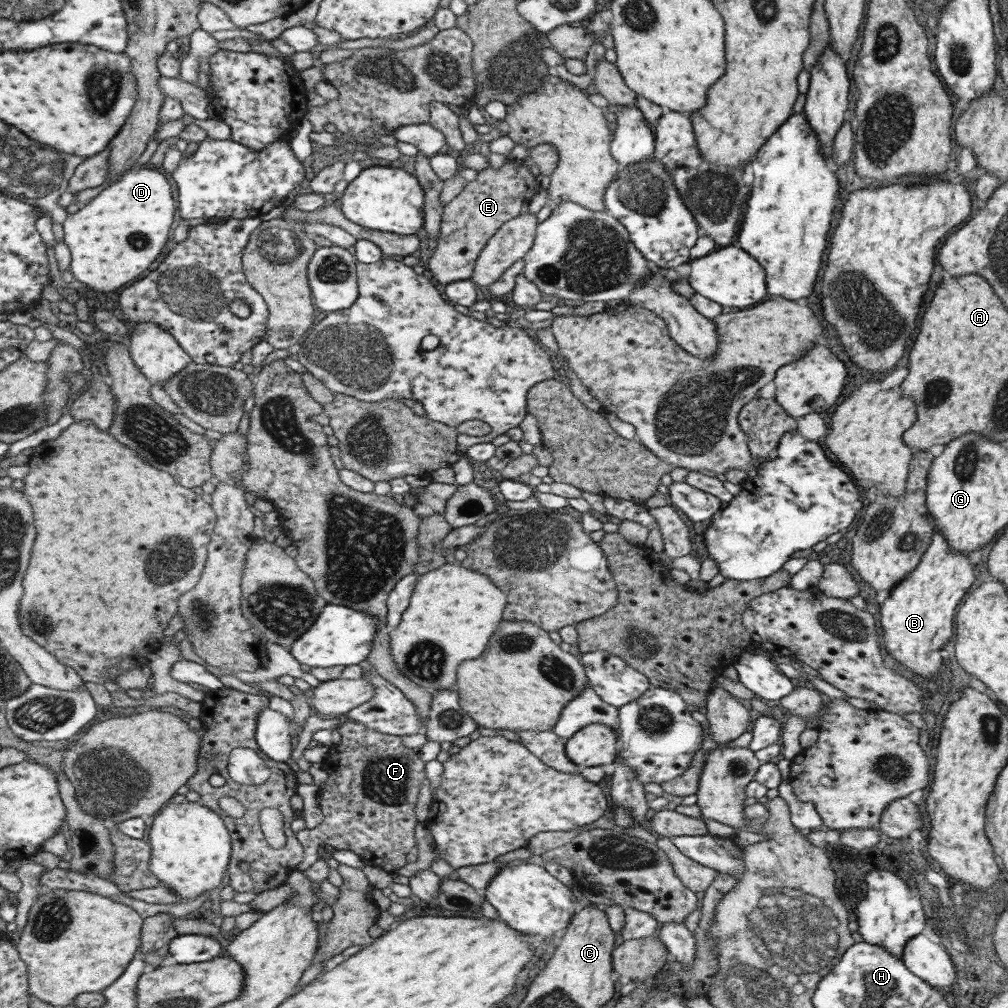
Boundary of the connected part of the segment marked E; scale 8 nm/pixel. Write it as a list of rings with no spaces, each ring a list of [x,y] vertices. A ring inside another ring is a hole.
[[[508,160],[497,169],[490,166],[479,169],[475,179],[465,181],[457,196],[442,206],[439,232],[427,262],[433,279],[444,286],[470,279],[477,255],[489,237],[504,222],[519,215],[521,206],[540,189],[529,167],[520,161]]]

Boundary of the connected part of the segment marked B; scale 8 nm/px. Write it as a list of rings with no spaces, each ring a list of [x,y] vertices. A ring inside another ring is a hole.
[[[939,530],[932,534],[930,544],[917,566],[892,589],[879,606],[877,617],[883,632],[883,648],[905,670],[921,678],[933,678],[941,666],[941,646],[953,634],[953,614],[963,594],[973,584],[977,570],[969,563],[967,552],[950,550]]]

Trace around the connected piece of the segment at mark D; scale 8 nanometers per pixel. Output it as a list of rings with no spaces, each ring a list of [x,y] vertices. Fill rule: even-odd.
[[[147,167],[129,169],[62,222],[62,241],[71,252],[74,279],[100,295],[137,278],[165,246],[175,211],[171,186],[163,174]]]

